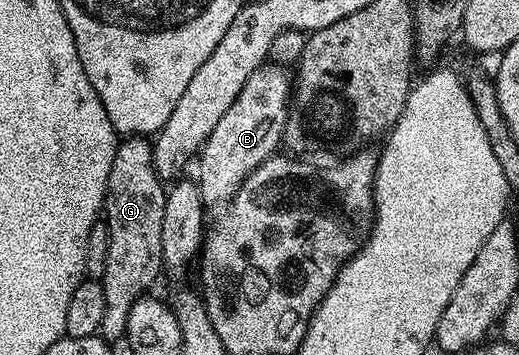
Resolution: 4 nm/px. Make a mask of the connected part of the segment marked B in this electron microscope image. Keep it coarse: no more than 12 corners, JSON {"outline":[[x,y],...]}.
{"outline":[[265,62],[196,160],[203,204],[225,205],[279,151],[292,76]]}

